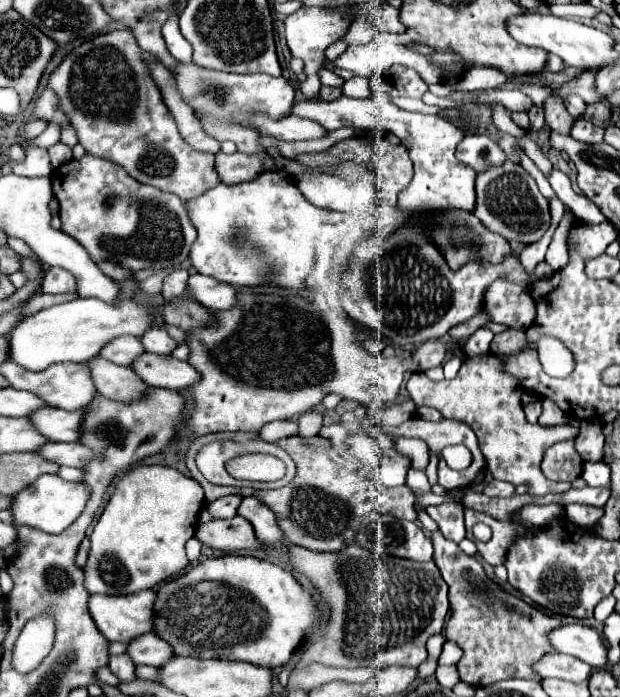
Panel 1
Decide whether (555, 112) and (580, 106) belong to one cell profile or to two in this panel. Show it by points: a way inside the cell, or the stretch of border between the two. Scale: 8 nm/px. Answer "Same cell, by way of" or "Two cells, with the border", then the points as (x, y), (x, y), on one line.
Two cells, with the border (562, 97), (563, 105), (567, 109), (567, 112), (569, 112), (569, 114), (575, 120)

